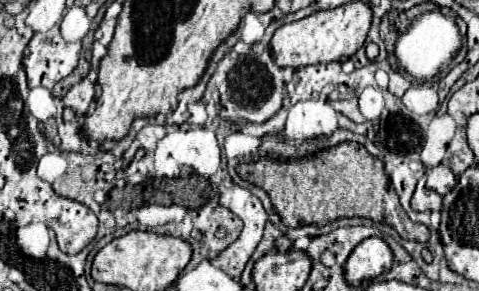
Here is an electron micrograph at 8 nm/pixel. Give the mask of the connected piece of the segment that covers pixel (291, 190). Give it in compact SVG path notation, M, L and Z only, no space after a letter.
M354 141L338 143L302 159L282 161L262 157L258 161L248 161L238 167L238 175L268 193L286 227L322 225L336 217L370 217L374 223L386 221L406 240L426 243L430 237L429 229L412 222L398 203L398 195L390 187L382 161Z

